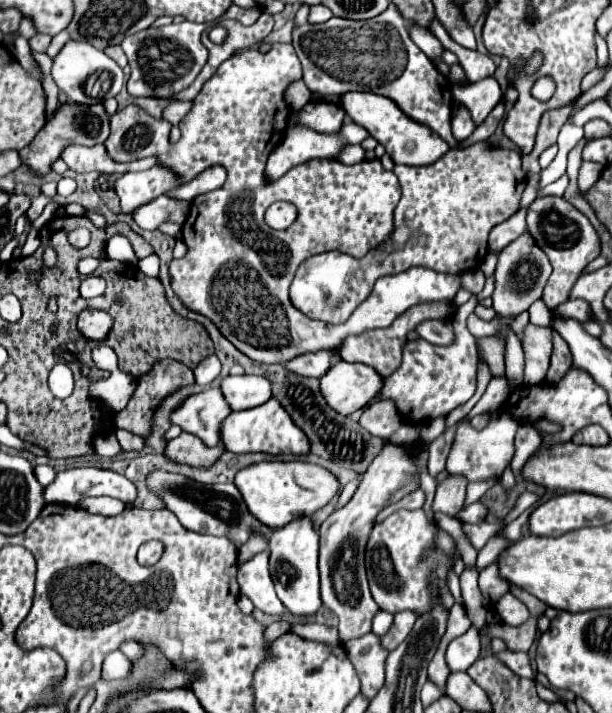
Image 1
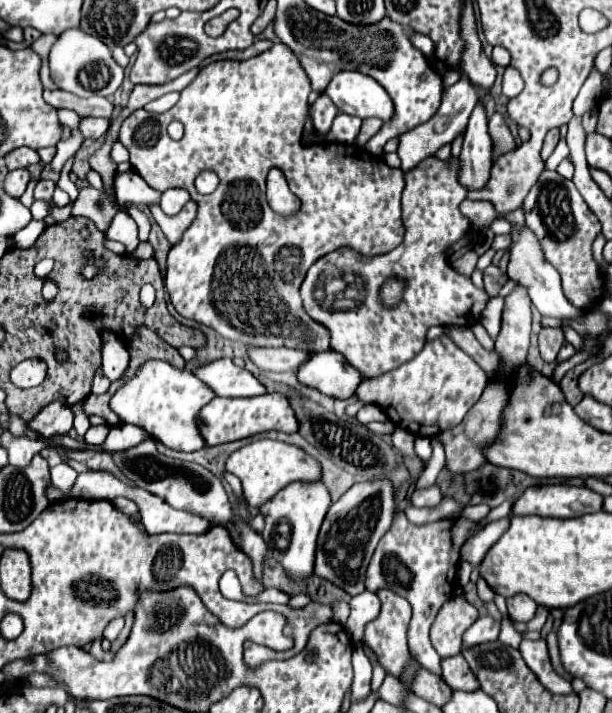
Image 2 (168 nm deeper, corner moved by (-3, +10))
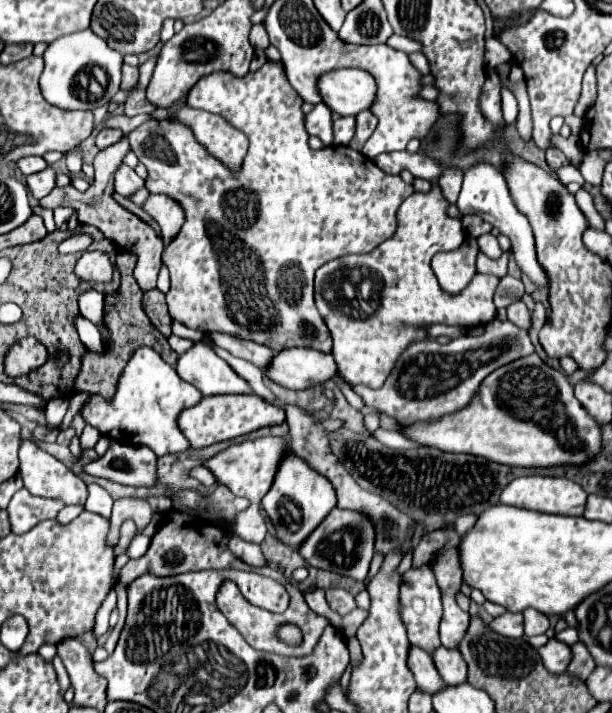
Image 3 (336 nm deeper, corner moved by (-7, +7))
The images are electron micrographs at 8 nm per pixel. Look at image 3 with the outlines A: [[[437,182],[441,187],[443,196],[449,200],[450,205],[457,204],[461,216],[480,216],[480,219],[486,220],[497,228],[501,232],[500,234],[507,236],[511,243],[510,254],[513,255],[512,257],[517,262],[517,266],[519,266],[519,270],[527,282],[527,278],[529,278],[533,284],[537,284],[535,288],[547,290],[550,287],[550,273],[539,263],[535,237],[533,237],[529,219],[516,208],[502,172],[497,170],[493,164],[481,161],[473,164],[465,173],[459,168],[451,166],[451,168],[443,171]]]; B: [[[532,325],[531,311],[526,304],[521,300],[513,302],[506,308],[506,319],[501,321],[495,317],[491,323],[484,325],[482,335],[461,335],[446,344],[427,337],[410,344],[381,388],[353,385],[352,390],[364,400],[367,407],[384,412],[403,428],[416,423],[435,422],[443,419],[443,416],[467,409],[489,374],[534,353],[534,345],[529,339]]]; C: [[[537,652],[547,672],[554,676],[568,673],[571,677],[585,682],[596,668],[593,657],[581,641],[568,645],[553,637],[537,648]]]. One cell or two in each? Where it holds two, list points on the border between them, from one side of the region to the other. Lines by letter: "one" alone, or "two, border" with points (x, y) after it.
A: two, border (464, 173), (460, 188), (456, 203)
B: two, border (506, 319), (517, 327), (528, 333)
C: two, border (570, 645), (571, 657), (566, 672)

